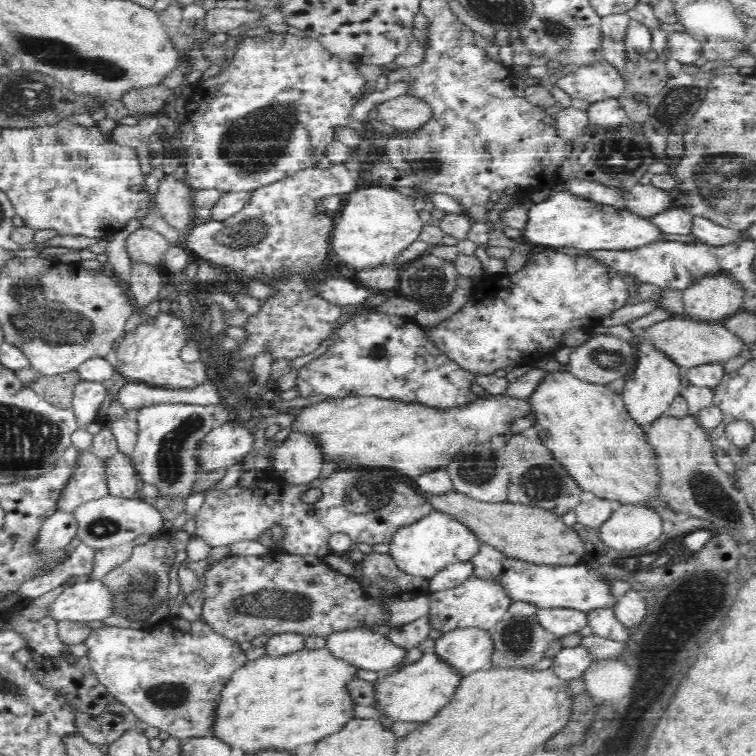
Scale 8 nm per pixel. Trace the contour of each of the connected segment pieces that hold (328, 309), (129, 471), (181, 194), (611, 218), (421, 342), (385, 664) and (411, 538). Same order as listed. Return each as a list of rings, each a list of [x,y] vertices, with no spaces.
[[[276,278],[268,280],[268,285],[276,294],[262,301],[260,312],[248,318],[243,327],[248,332],[246,342],[241,344],[240,350],[227,354],[227,357],[232,361],[245,358],[251,362],[264,347],[270,347],[273,360],[300,358],[316,352],[338,326],[337,320],[342,316],[340,305],[328,302],[314,293],[314,286],[320,282],[322,278],[318,282],[300,279],[278,281]]]
[[[118,449],[103,458],[103,467],[110,494],[122,497],[134,497],[140,494],[141,483],[130,454]]]
[[[169,177],[160,182],[156,204],[165,224],[183,232],[191,224],[191,202],[194,190]]]
[[[553,191],[548,198],[530,204],[528,220],[522,234],[531,243],[549,248],[575,247],[586,251],[600,249],[633,249],[650,241],[662,239],[662,232],[648,218],[638,217],[626,210],[615,210],[571,192]]]
[[[364,312],[356,314],[339,326],[338,338],[327,351],[317,359],[300,368],[296,378],[297,393],[301,396],[325,394],[327,396],[345,397],[352,395],[380,395],[382,397],[400,397],[400,399],[416,399],[436,407],[459,405],[471,399],[470,382],[474,374],[462,368],[450,356],[442,352],[437,344],[428,337],[419,324],[412,322],[408,316],[386,314],[386,312]]]
[[[370,629],[344,630],[334,632],[328,635],[328,638],[326,646],[329,646],[329,650],[335,656],[348,660],[364,670],[372,670],[372,672],[380,675],[383,675],[386,670],[390,671],[391,668],[396,668],[396,666],[402,664],[404,658],[408,656],[408,650],[404,646],[394,644],[384,631],[376,632]]]
[[[434,509],[412,524],[398,528],[389,542],[389,553],[404,572],[431,578],[447,564],[470,560],[478,552],[479,538],[458,517]]]

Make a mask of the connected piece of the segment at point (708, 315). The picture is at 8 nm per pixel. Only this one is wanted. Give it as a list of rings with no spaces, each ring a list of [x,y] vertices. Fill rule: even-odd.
[[[706,279],[682,292],[684,318],[695,322],[722,324],[736,315],[743,292],[726,279]]]

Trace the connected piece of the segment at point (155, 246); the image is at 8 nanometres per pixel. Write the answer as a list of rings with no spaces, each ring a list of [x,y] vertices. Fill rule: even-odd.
[[[148,226],[138,227],[126,240],[126,249],[134,261],[150,262],[162,266],[164,253],[171,244],[166,238]]]

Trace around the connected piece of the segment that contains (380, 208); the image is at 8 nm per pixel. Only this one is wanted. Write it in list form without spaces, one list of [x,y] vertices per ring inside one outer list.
[[[370,186],[370,188],[362,188],[362,190],[348,193],[345,196],[345,203],[336,217],[338,223],[334,226],[334,238],[332,238],[334,252],[338,258],[356,270],[366,270],[378,266],[400,268],[398,258],[402,256],[402,252],[405,252],[410,244],[420,239],[420,234],[425,227],[424,220],[420,218],[418,210],[414,210],[413,203],[414,198],[404,196],[394,188],[386,190],[384,186]]]

